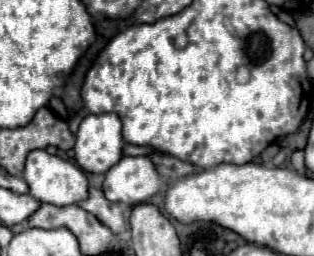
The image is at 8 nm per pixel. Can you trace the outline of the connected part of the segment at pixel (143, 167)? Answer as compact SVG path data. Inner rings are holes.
M125 156L107 170L103 194L109 202L135 206L157 194L161 186L163 180L147 156Z

